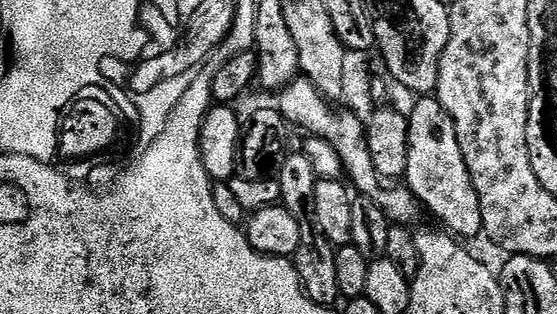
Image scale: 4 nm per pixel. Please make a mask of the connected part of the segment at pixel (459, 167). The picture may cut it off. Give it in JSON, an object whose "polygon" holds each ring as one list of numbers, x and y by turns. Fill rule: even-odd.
{"polygon":[[420,97,415,102,408,115,406,186,427,210,429,207,436,214,441,228,461,240,472,239,476,234,479,236,484,229,482,205,478,201,478,189,474,189,470,169,466,169,466,157,462,157,462,145,458,145,454,121,435,97]]}

